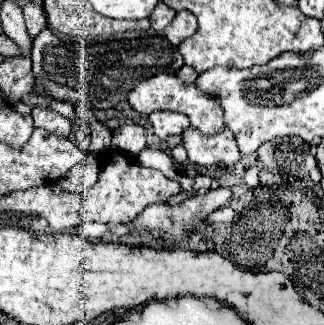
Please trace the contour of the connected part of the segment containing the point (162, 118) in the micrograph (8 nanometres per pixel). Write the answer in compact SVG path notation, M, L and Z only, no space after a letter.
M152 112L150 116L150 124L152 124L152 132L160 138L166 140L168 136L180 136L190 124L186 116L180 116L178 112Z

